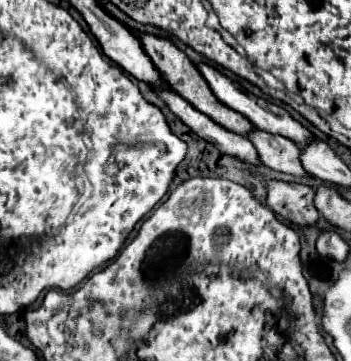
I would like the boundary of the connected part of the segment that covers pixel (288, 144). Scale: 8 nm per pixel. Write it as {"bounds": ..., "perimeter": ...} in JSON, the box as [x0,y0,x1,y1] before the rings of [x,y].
{"bounds":[246,129,306,175],"perimeter":[[[252,129],[246,135],[258,151],[260,163],[274,171],[292,173],[292,175],[306,175],[302,165],[298,163],[298,145],[282,135],[272,135],[262,129]]]}

